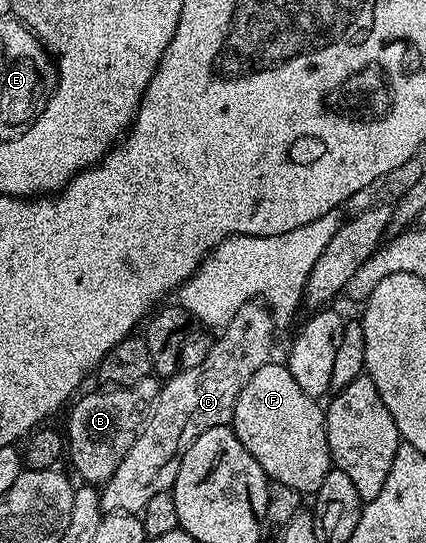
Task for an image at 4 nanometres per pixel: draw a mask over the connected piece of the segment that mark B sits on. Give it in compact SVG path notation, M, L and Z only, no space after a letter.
M151 377L136 381L130 387L110 387L73 400L64 426L64 439L68 444L68 463L70 459L82 481L102 485L116 473L120 461L124 461L124 453L132 449L148 412L158 399L159 386L159 380Z

